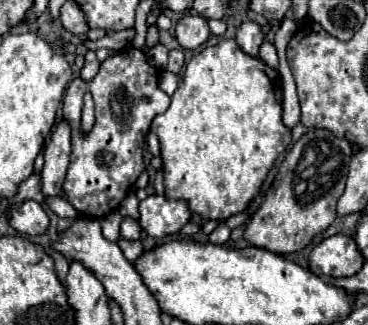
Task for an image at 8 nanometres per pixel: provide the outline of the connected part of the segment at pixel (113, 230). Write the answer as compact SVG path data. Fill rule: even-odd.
M118 211L106 215L106 217L100 220L102 226L102 234L108 241L118 241L120 237L120 221L122 221L122 215Z

